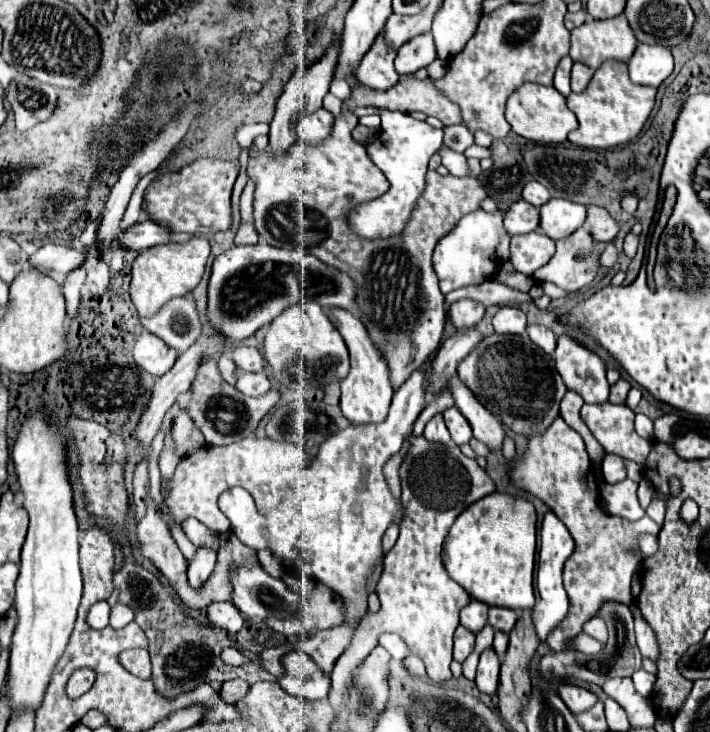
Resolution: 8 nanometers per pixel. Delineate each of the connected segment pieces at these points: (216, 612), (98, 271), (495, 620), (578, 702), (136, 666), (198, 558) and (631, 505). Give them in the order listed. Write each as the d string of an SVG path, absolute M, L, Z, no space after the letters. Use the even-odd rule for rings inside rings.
M220 601L220 603L212 603L208 607L208 617L216 627L222 627L230 633L240 631L240 627L244 625L244 617L238 611L238 607L234 607L234 603L230 601Z
M100 261L94 269L88 271L88 277L86 277L86 287L92 295L102 295L110 285L110 271L108 271L108 265L104 261Z
M490 607L490 613L488 613L490 627L502 633L510 633L514 623L516 623L516 611L506 609L506 607Z
M560 683L558 685L558 695L562 697L562 701L568 705L568 709L572 713L586 711L598 701L598 697L592 691L584 689L584 687L578 687L578 685L570 685L570 683Z
M130 649L120 655L120 663L136 677L150 679L150 655L146 649Z
M196 547L196 553L188 565L188 581L192 587L200 587L216 565L216 551L212 547Z
M624 479L612 487L608 487L606 483L600 485L600 493L602 499L606 503L606 509L610 515L614 517L622 517L626 521L638 521L644 517L644 509L638 503L636 497L636 489L638 483L632 479Z

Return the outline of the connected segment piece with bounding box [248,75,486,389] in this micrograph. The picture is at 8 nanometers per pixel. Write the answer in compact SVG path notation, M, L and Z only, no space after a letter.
M408 75L408 77L402 77L398 85L390 87L388 91L380 91L380 93L364 89L360 85L354 85L356 81L352 77L350 77L350 83L354 89L352 99L342 105L342 117L334 121L330 137L320 147L308 147L308 143L298 141L292 147L292 151L282 159L274 159L268 149L260 157L250 159L248 175L256 181L254 221L256 221L256 231L258 231L260 239L266 241L268 245L284 247L284 249L304 249L310 255L318 257L320 261L334 265L340 271L346 271L346 273L350 273L350 277L354 277L356 291L358 291L356 301L358 301L360 311L364 313L364 315L360 315L360 319L364 321L374 345L388 359L390 379L392 379L394 389L398 389L404 383L404 379L410 377L410 373L416 371L422 363L426 363L426 359L432 351L436 351L440 337L444 333L444 325L446 325L444 295L438 289L438 277L432 269L432 251L434 251L438 239L442 235L446 235L458 223L458 219L462 219L470 211L482 209L480 205L486 199L486 191L478 183L478 179L454 177L454 175L442 177L436 171L428 171L426 191L422 193L416 209L412 211L412 217L410 217L406 229L402 231L402 235L386 239L386 241L376 241L376 247L374 247L374 241L354 235L346 225L348 211L364 201L372 201L372 199L380 197L388 191L390 184L384 177L384 173L370 161L364 145L358 145L358 141L352 139L352 129L358 125L358 117L348 113L348 109L350 107L366 107L366 105L382 105L386 109L396 109L396 111L408 114L422 111L426 115L438 117L444 125L460 123L460 111L458 111L458 105L454 105L452 101L448 101L444 95L440 95L434 89L430 79L418 81L418 79L414 79L414 75Z

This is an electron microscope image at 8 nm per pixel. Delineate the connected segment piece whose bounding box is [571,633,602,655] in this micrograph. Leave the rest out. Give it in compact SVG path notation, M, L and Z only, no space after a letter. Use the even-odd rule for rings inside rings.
M581 633L578 635L578 637L572 639L571 643L575 649L586 655L589 655L591 652L594 652L598 648L600 651L600 648L602 648L596 639L586 635L585 633Z

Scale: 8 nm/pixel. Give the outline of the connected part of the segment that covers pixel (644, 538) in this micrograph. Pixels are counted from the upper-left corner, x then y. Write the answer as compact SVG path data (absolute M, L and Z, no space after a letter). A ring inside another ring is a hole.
M640 535L638 537L638 545L642 549L642 557L648 559L650 555L654 555L654 551L658 549L658 541L654 535Z

